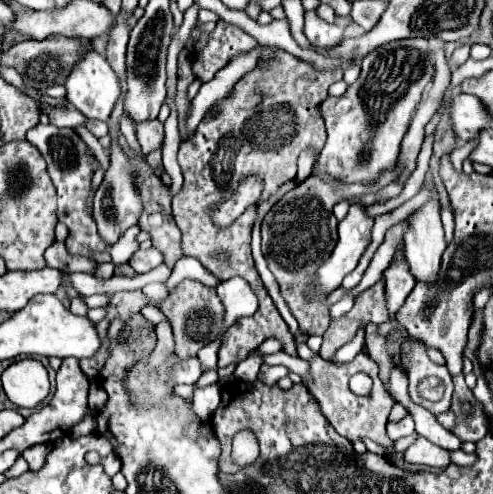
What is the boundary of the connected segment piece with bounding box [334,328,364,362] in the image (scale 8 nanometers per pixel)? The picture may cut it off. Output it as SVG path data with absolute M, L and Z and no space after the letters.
M360 328L358 334L354 336L354 340L350 344L346 344L342 350L336 352L334 356L334 362L350 362L360 350L362 350L362 344L364 344L364 330Z

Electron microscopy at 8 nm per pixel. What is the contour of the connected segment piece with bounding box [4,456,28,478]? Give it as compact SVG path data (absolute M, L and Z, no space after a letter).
M20 456L20 458L4 472L4 476L6 476L6 478L18 478L18 476L24 474L26 470L28 470L28 464L26 464L26 460Z

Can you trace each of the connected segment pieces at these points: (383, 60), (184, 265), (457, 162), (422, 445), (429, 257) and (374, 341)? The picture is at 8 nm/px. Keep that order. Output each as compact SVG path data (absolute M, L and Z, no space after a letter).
M406 38L394 44L386 44L378 48L376 52L372 52L370 56L366 56L360 66L362 66L360 78L352 86L348 86L344 96L328 98L326 102L322 102L320 112L326 120L328 140L318 156L318 170L342 182L364 182L366 184L366 182L378 180L386 168L394 166L398 152L400 152L400 142L410 126L412 112L418 106L424 88L432 82L432 64L428 62L428 40L426 38Z
M183 257L176 263L170 277L166 280L166 288L168 288L168 292L172 292L174 286L178 286L183 279L193 277L195 277L195 280L212 288L217 287L218 283L220 283L197 259Z
M466 142L464 146L456 148L456 150L450 154L450 160L452 160L452 164L454 164L456 170L462 170L462 160L472 152L472 146L476 146L476 142Z
M418 438L416 444L412 444L406 452L404 452L406 462L414 462L414 464L426 464L426 466L440 466L446 468L450 464L448 452L442 450L440 446L428 442L426 438Z
M434 198L410 216L410 226L404 234L404 254L416 282L436 284L444 250L446 240L440 222L440 202Z
M369 323L365 328L365 345L368 354L377 362L379 366L379 377L384 385L385 390L389 393L389 375L396 366L394 365L391 355L388 351L388 336L378 334L378 326Z

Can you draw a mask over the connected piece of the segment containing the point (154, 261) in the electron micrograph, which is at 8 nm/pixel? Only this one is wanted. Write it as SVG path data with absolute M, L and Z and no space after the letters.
M150 248L150 250L144 250L144 252L140 250L130 258L130 266L136 272L148 272L148 270L160 266L160 264L164 264L164 256L156 248Z

